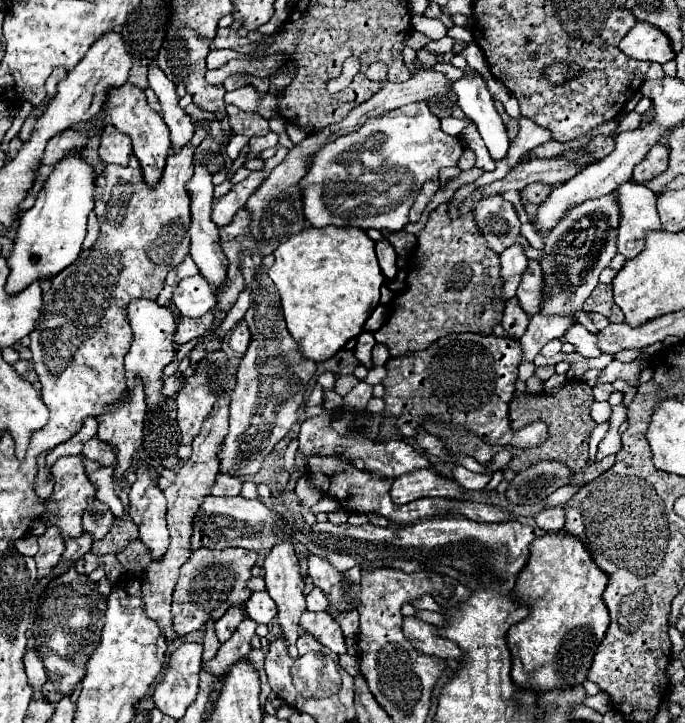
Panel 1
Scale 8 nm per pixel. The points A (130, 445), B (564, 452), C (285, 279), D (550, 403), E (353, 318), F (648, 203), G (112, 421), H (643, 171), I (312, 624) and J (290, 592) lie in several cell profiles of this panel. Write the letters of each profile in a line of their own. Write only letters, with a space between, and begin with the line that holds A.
A G
B D
C E
F
H
I
J

